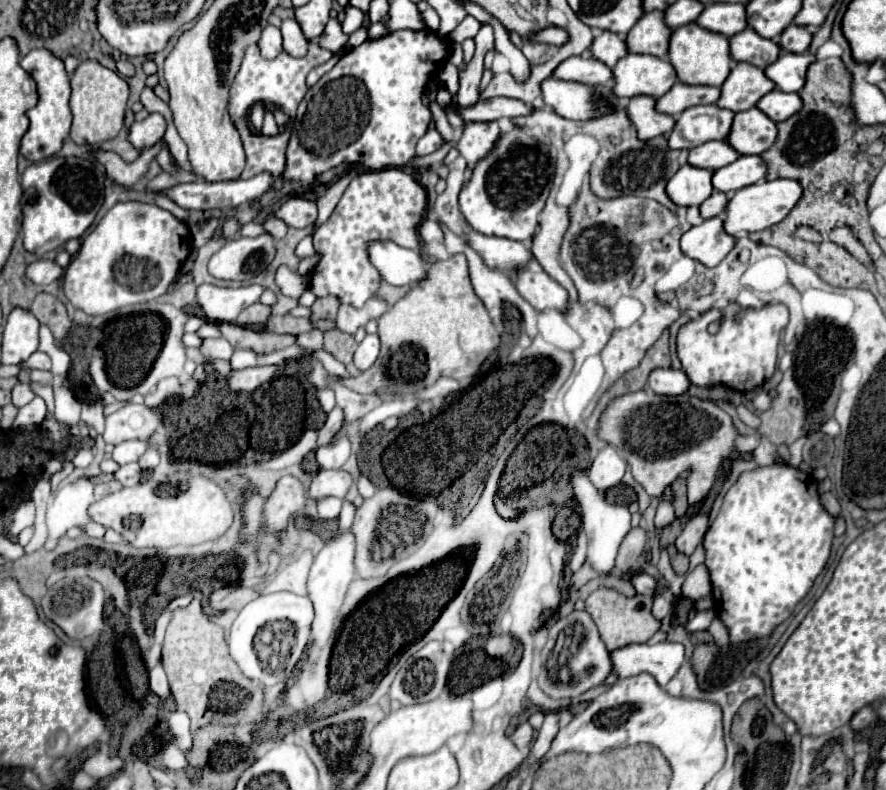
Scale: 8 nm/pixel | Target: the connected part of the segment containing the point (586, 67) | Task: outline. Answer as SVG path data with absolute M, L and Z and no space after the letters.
M571 56L569 60L559 64L553 76L559 80L573 80L589 86L599 86L613 78L613 70L595 58Z

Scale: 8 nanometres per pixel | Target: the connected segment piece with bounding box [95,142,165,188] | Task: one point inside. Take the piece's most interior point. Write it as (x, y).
(125, 174)

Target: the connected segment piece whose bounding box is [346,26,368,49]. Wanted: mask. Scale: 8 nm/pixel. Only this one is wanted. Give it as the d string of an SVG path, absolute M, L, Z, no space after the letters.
M365 26L360 27L356 32L349 36L346 47L348 49L355 48L361 45L368 38L368 28Z

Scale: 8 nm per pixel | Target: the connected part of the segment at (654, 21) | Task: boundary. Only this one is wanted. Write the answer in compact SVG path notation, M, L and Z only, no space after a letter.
M661 10L647 12L627 34L629 52L651 54L661 60L667 60L671 34L673 30L665 24L665 12Z

